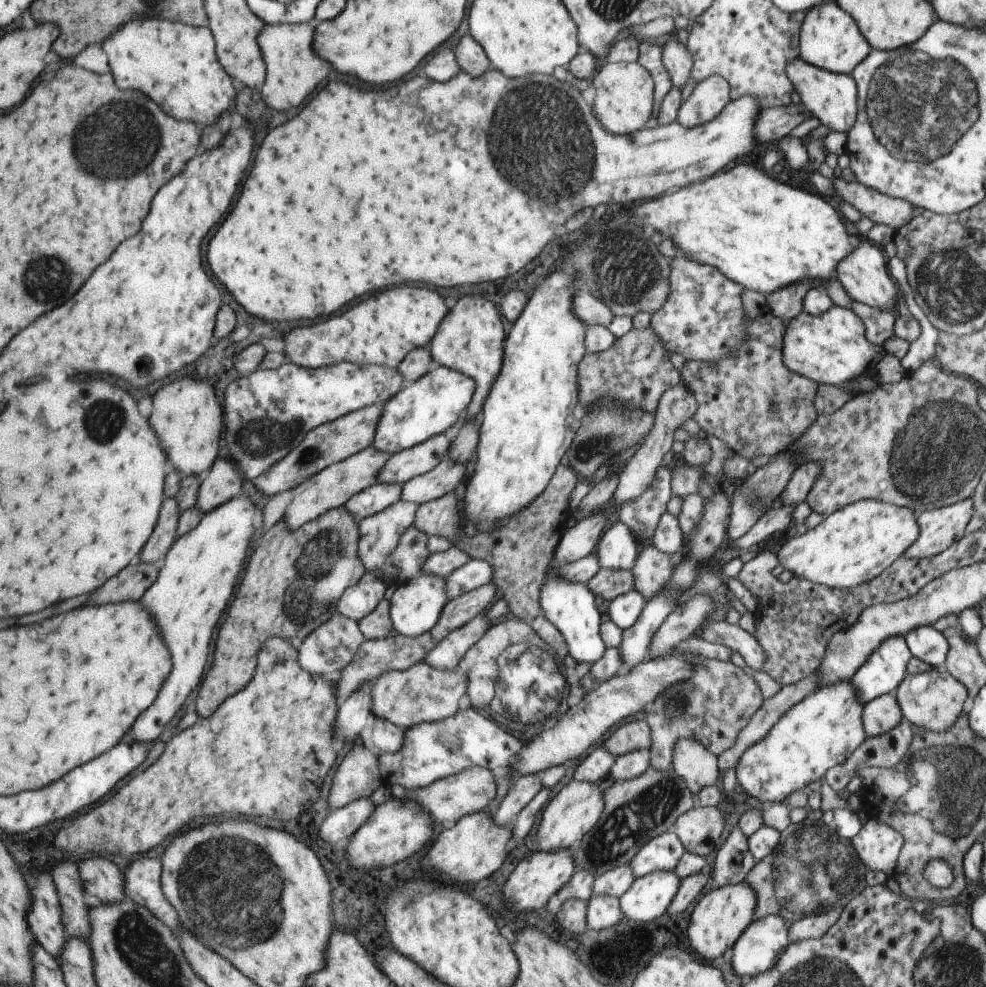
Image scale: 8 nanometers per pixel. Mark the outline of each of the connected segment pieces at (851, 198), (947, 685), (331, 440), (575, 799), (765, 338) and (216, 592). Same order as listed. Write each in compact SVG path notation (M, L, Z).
M842 176L833 177L832 188L842 202L850 204L874 224L880 223L897 230L911 222L916 207L909 200L892 198L878 190L860 184L858 180L845 182Z
M933 668L922 674L907 674L895 690L896 700L903 717L920 729L932 732L946 732L954 727L962 715L966 702L967 687L945 668Z
M377 403L319 426L306 436L304 442L298 448L289 451L288 458L278 462L264 476L255 478L253 480L255 486L268 496L274 496L275 494L280 494L280 492L288 492L288 490L294 491L301 484L314 478L329 466L348 460L357 452L373 444L376 428L378 428L378 422L380 422L380 416L382 416L382 410L384 410L384 403Z
M573 780L556 794L555 799L548 802L537 828L536 850L560 852L564 848L572 849L584 838L584 834L592 830L604 810L604 791L599 786L596 782Z
M763 308L757 315L746 320L748 336L742 346L728 356L716 362L702 360L686 360L680 372L683 372L684 382L697 398L698 409L693 418L708 435L714 435L726 443L728 448L746 459L756 456L776 456L786 451L799 436L802 436L818 418L814 400L817 382L808 377L794 374L783 360L783 341L786 326L778 316L774 316L768 308Z
M246 494L207 513L196 530L179 537L165 560L166 566L161 569L158 582L142 599L150 614L158 620L156 624L172 650L174 672L164 685L160 700L156 700L156 704L136 722L136 742L150 744L158 740L186 706L192 692L203 684L216 628L232 602L252 536L258 530L258 526L254 528L254 516L258 516L258 508Z

